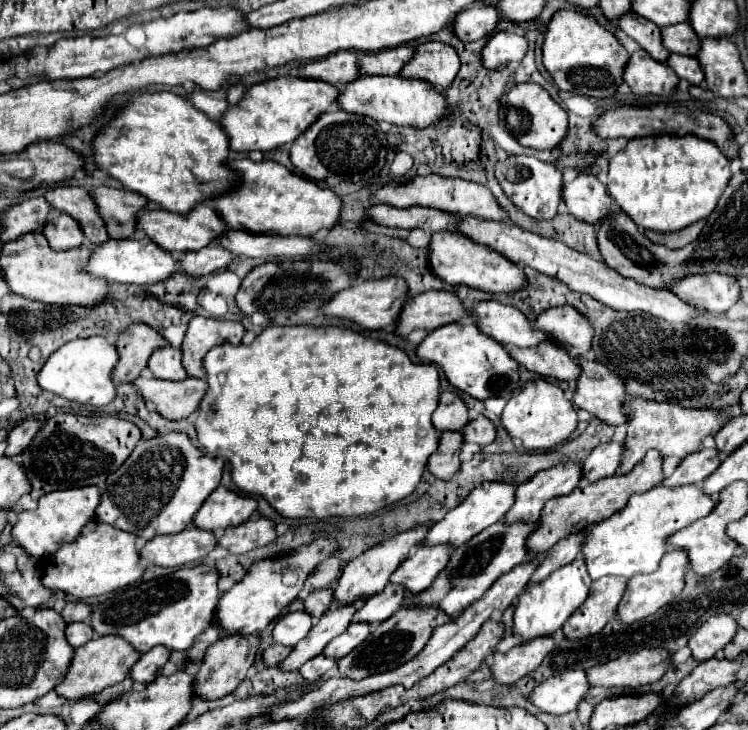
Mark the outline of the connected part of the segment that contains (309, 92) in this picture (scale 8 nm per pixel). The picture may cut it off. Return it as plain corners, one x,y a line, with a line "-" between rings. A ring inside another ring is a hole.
281,76
251,86
249,94
243,96
243,100
237,106
231,106
225,112
221,124
227,130
231,150
269,152
283,144
293,142
299,134
303,134
323,112
329,110
331,104
337,102
339,94
341,94
339,86
323,80

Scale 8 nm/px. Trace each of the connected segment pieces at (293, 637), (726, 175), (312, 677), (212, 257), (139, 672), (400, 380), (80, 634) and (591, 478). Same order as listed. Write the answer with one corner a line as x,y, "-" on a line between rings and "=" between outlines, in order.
289,612
281,616
273,628
273,640
283,646
295,646
311,628
311,616
307,612
=
693,134
631,138
627,146
609,160
607,178
611,198
637,226
657,232
675,232
713,212
731,180
731,160
713,142
695,138
=
323,654
311,658
309,662
305,662
301,668
299,668
299,674
303,676
305,682
319,682
323,680
325,676
329,676
333,670
335,670
335,658
327,658
=
207,246
203,250
199,250
197,254
181,254
179,266
183,266
183,270
197,278
197,276
207,276
207,274
215,274
221,270
227,270
229,264
237,262
239,256
231,254
229,250
223,250
221,246
=
155,646
155,650
149,650
131,666
129,676
135,684
149,684
161,674
167,660
169,660
169,650
163,646
=
267,326
251,346
231,346
221,344
209,350
203,358
203,368
207,374
207,392
201,398
195,430
199,444
209,452
209,456
223,458
231,464
231,480
233,484
249,496
263,496
271,508
277,510
283,518
317,518
325,520
329,516
363,516
373,514
389,504
395,504
409,496
427,466
429,454
437,450
439,438
435,428
431,426
431,414
437,406
439,398
439,372
431,364
413,364
407,354
395,346
387,346
385,342
361,336
347,328
339,326
=
71,622
71,624
67,624
65,638
67,638
69,646
79,648
79,646
87,644
89,640
93,640
95,638
95,632
91,630
91,626
87,622
=
609,442
609,444
599,444
583,462
581,466
581,476
587,482
597,482
601,478
613,476
615,470
619,468
623,456
623,442

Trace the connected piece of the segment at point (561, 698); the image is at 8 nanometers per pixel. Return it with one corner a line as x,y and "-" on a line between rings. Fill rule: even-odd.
571,670
551,676
543,684
539,684
531,694
531,702
543,712
567,714
571,710
577,710
589,688
591,686
587,680
587,672

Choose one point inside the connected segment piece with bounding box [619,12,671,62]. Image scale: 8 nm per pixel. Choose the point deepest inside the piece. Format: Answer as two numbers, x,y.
648,34

